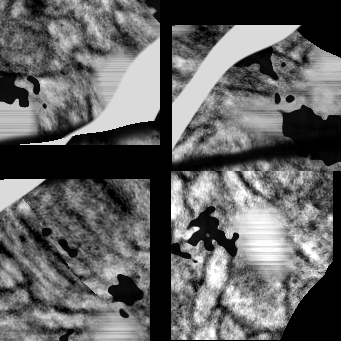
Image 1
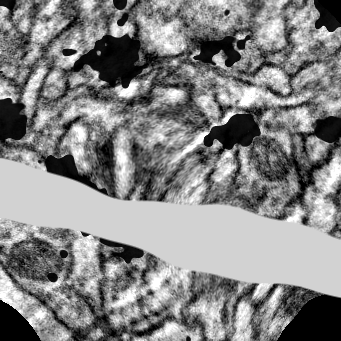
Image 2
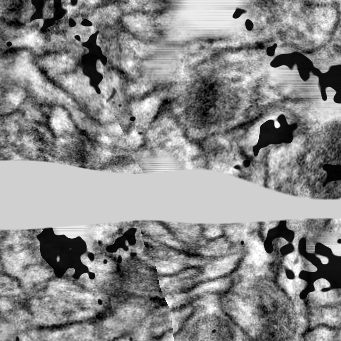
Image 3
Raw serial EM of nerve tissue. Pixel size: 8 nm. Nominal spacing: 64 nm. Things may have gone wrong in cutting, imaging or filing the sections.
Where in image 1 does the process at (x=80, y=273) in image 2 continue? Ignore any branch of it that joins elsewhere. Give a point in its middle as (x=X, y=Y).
(x=207, y=188)

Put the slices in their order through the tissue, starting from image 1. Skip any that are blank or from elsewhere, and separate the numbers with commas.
1, 3, 2

